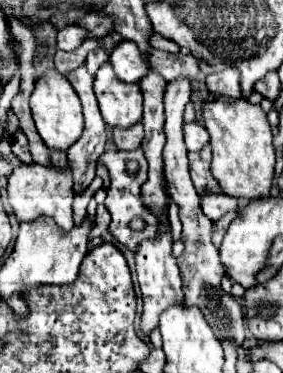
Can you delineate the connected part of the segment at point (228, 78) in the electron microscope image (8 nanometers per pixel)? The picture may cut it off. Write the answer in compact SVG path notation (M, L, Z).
M231 66L229 74L209 74L207 76L207 88L213 92L213 96L229 96L229 98L241 98L241 84L239 84L239 70Z

